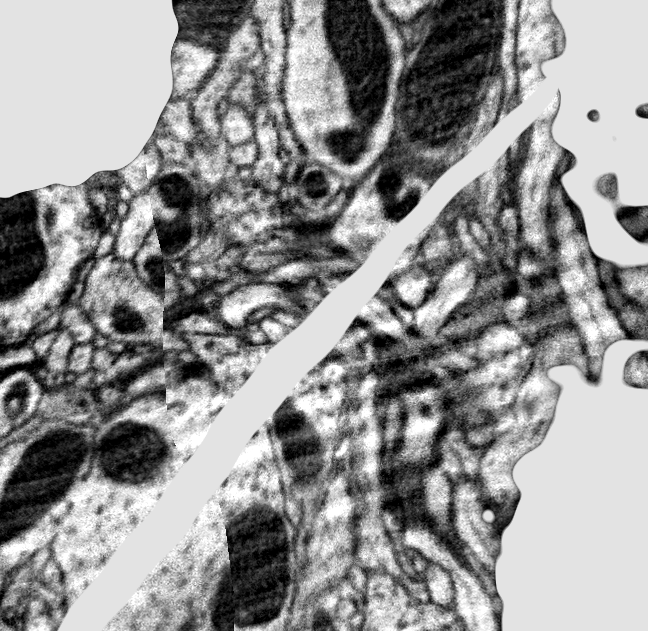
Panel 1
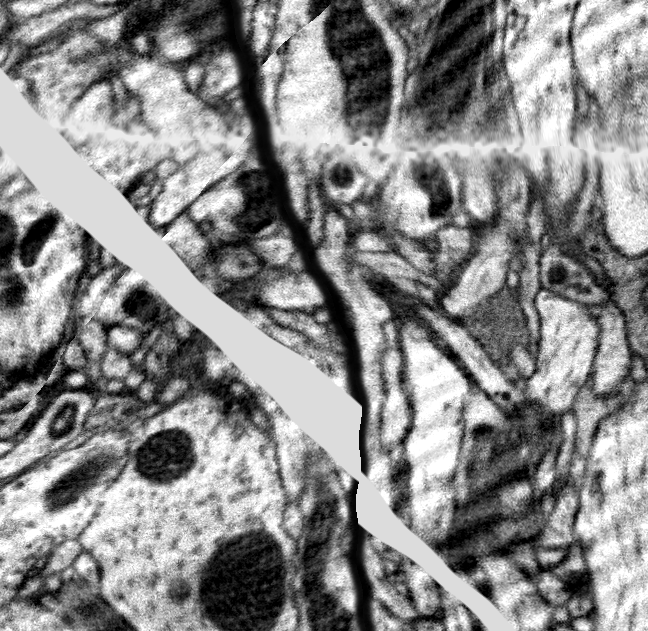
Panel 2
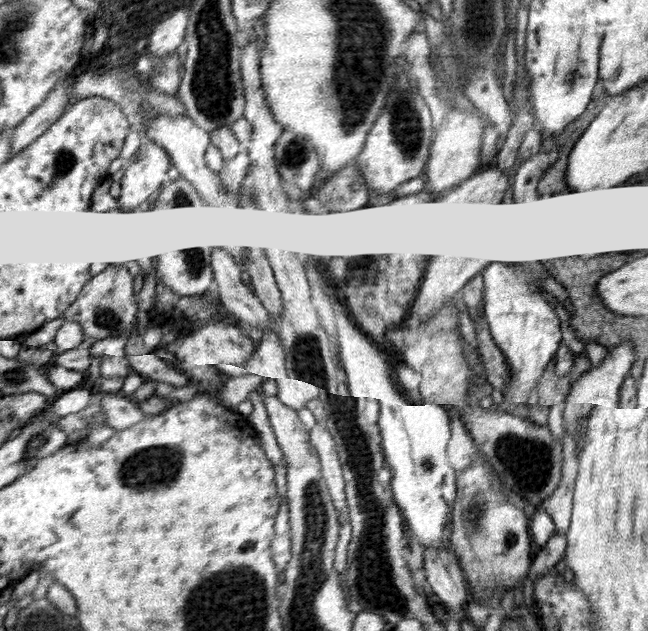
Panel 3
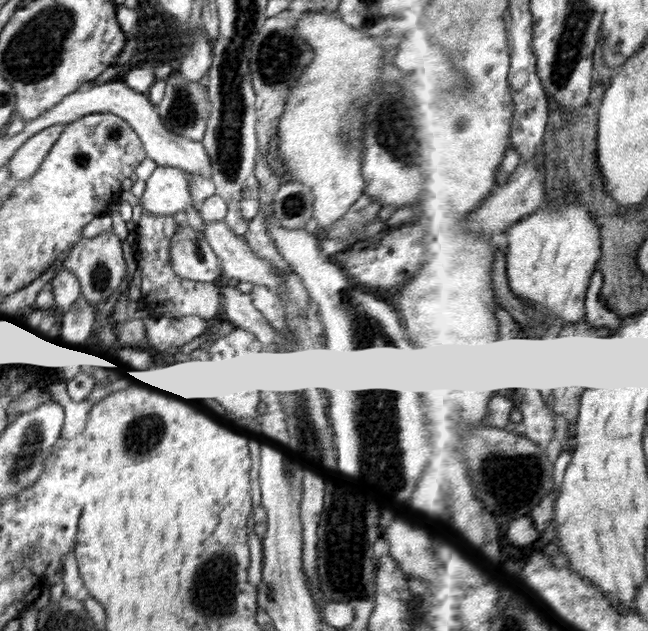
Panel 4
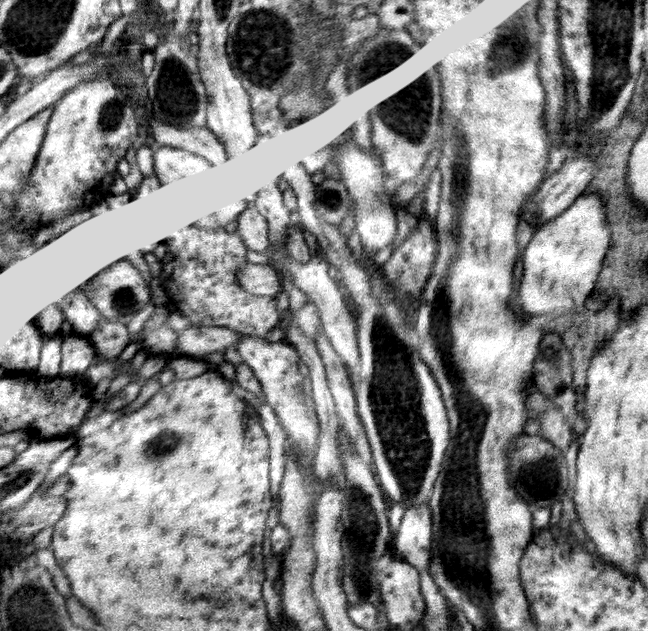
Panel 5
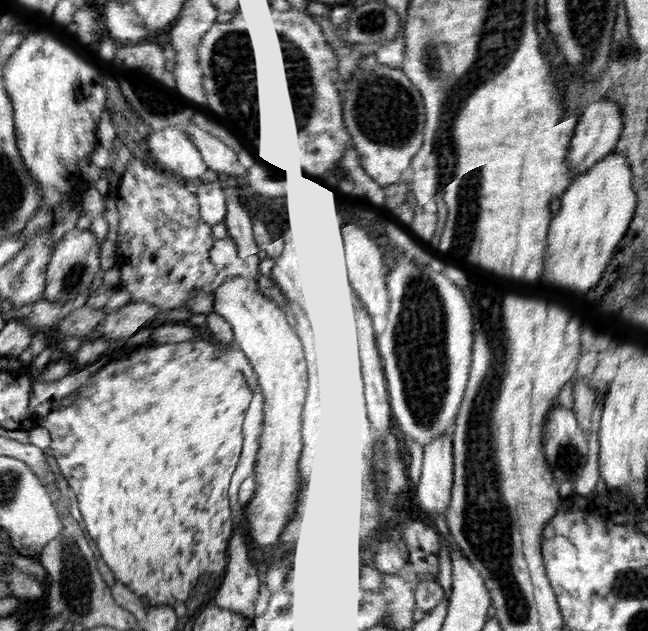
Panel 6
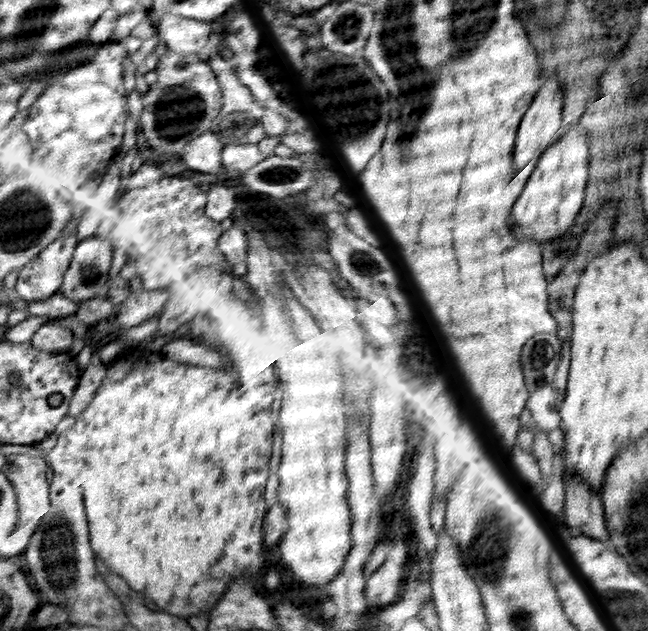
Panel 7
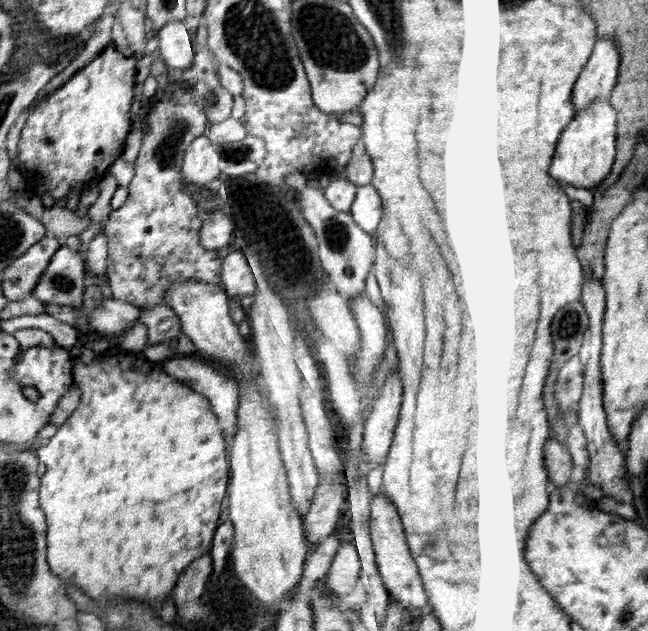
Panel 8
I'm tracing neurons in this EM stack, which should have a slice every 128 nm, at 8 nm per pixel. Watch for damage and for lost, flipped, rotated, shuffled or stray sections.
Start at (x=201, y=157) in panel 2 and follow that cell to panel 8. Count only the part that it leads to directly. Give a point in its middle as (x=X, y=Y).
(x=203, y=162)

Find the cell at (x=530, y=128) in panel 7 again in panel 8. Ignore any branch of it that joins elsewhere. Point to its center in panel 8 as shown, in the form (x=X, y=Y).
(x=599, y=78)

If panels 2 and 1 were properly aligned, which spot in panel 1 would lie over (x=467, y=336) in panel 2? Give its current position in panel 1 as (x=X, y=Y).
(x=442, y=343)

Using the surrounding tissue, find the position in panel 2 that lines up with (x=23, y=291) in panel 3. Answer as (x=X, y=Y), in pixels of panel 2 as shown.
(x=11, y=304)

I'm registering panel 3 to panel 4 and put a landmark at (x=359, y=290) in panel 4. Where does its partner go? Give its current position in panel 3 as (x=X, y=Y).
(x=359, y=319)

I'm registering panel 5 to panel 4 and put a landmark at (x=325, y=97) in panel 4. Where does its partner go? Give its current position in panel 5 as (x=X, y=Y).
(x=312, y=74)

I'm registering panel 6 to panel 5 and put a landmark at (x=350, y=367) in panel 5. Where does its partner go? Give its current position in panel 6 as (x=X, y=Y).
(x=374, y=305)

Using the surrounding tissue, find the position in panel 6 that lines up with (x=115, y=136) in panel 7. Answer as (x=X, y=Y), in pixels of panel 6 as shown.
(x=92, y=94)

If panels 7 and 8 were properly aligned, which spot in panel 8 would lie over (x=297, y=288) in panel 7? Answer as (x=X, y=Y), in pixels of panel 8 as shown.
(x=283, y=275)

